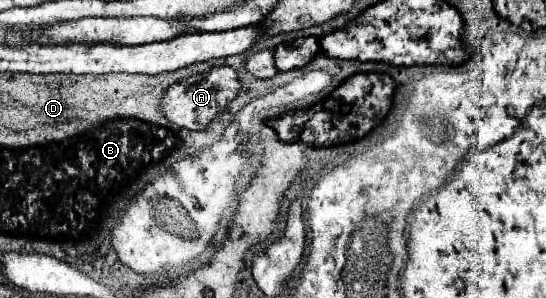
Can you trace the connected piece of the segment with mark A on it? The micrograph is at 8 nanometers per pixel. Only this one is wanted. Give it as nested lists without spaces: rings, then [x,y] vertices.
[[[230,66],[212,68],[204,74],[194,74],[176,86],[170,86],[170,90],[166,90],[166,94],[164,94],[162,110],[164,110],[166,118],[170,118],[174,124],[178,124],[182,128],[204,130],[216,118],[216,114],[220,114],[224,108],[228,108],[228,104],[232,102],[232,98],[236,98],[240,88],[242,88],[242,84],[240,84],[234,68],[230,68]]]

